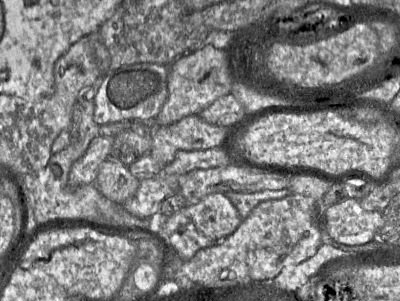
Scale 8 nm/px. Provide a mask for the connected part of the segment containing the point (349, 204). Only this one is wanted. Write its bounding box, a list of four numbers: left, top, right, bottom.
[323,199,384,246]

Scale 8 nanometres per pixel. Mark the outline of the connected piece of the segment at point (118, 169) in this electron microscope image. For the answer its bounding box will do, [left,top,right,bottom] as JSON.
[95,157,140,205]

